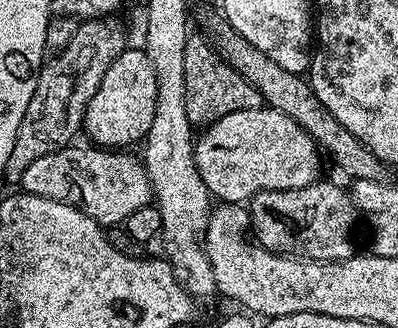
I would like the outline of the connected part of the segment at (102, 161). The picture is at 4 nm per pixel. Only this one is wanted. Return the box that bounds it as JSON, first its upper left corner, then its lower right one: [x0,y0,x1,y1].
[20,146,154,226]

